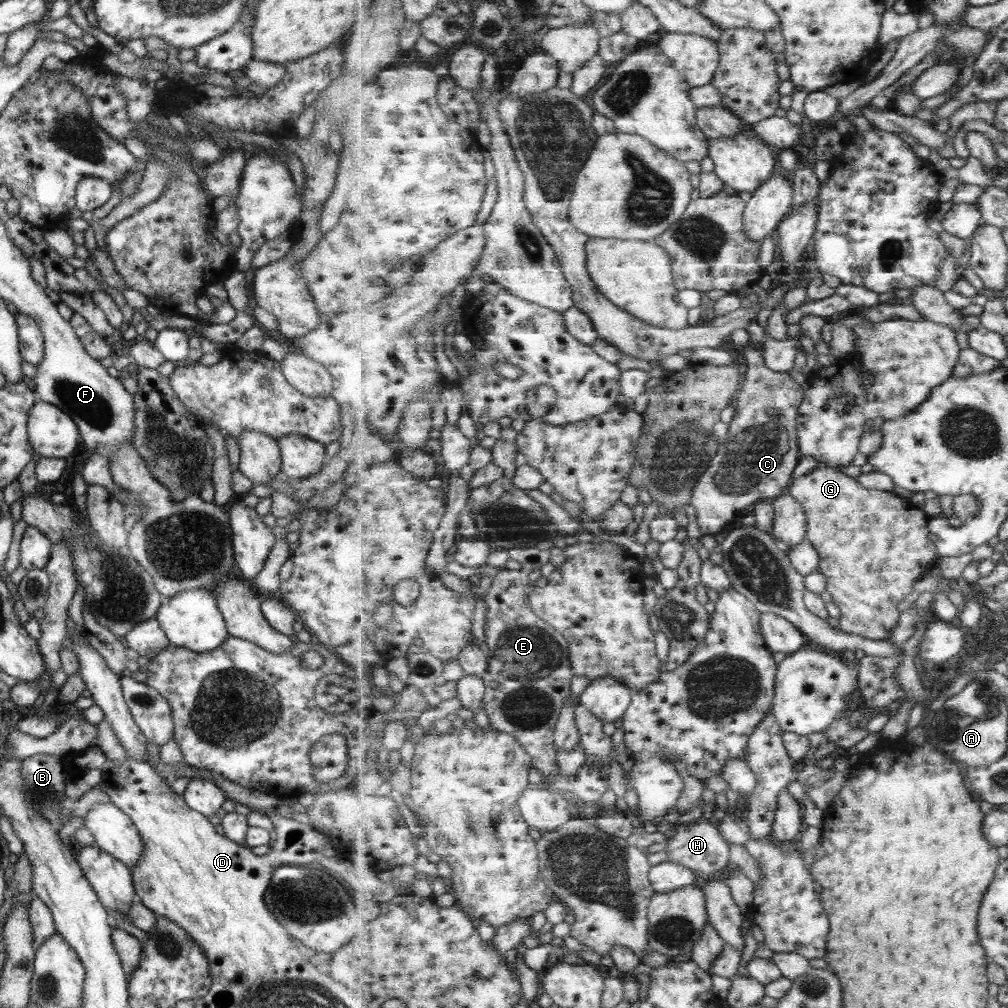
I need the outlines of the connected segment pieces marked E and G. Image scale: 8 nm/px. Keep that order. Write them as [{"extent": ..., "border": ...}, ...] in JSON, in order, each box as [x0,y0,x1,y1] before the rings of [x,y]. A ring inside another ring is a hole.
[{"extent":[484,547,575,777],"border":[[[528,547],[525,549],[509,549],[510,559],[518,561],[522,568],[521,570],[506,570],[501,569],[493,578],[492,583],[490,584],[490,589],[486,594],[486,616],[484,625],[485,631],[484,634],[486,636],[486,646],[488,647],[487,655],[489,661],[489,670],[488,674],[484,677],[486,684],[486,693],[484,698],[486,714],[488,716],[488,720],[493,726],[493,728],[500,730],[501,732],[506,732],[507,734],[515,736],[515,738],[523,745],[523,748],[532,756],[532,760],[534,761],[534,768],[539,770],[541,774],[547,777],[554,777],[559,772],[559,766],[557,766],[557,746],[554,741],[554,732],[556,729],[556,724],[560,719],[560,716],[564,710],[564,708],[570,703],[571,698],[571,678],[575,676],[573,670],[571,670],[571,657],[570,657],[570,644],[569,641],[563,636],[563,633],[560,633],[558,629],[551,626],[546,620],[543,620],[537,614],[531,612],[530,606],[527,604],[527,589],[531,586],[531,580],[529,580],[529,574],[531,574],[532,570],[540,570],[543,568],[545,564],[549,563],[551,560],[551,552],[547,552],[547,550],[539,549],[536,547]]]},{"extent":[787,465,939,640],"border":[[[818,465],[810,473],[801,475],[795,479],[787,489],[787,492],[791,493],[802,504],[803,510],[806,512],[809,524],[807,542],[813,545],[813,547],[817,549],[817,553],[821,556],[819,571],[827,577],[826,591],[831,595],[833,603],[840,609],[842,614],[838,619],[839,627],[845,632],[864,636],[865,638],[871,638],[873,640],[887,639],[894,631],[902,615],[899,613],[899,602],[903,602],[903,600],[915,590],[914,584],[927,575],[931,575],[931,570],[939,564],[939,557],[936,556],[937,548],[935,548],[935,542],[929,540],[929,519],[931,517],[916,508],[910,503],[908,498],[901,497],[891,491],[883,489],[865,488],[862,484],[859,484],[855,476],[849,476],[846,472],[843,472],[842,466],[831,467]]]}]

